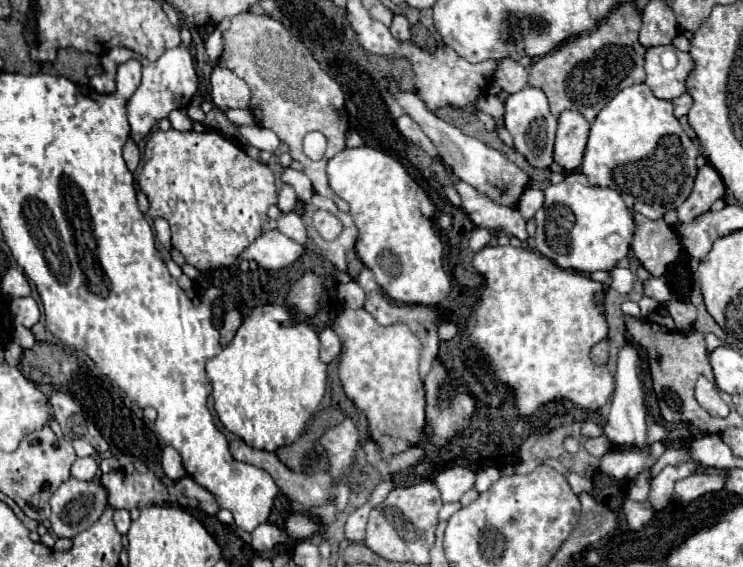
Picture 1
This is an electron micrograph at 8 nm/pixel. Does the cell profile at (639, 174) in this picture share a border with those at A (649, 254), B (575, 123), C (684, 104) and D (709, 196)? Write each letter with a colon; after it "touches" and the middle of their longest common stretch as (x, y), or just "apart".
A: touches (646, 216)
B: touches (585, 147)
C: touches (673, 110)
D: touches (690, 192)

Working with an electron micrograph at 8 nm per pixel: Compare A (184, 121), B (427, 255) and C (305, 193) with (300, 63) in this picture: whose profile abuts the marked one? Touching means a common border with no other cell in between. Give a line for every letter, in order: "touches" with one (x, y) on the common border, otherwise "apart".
A: apart
B: touches (329, 183)
C: touches (309, 180)

